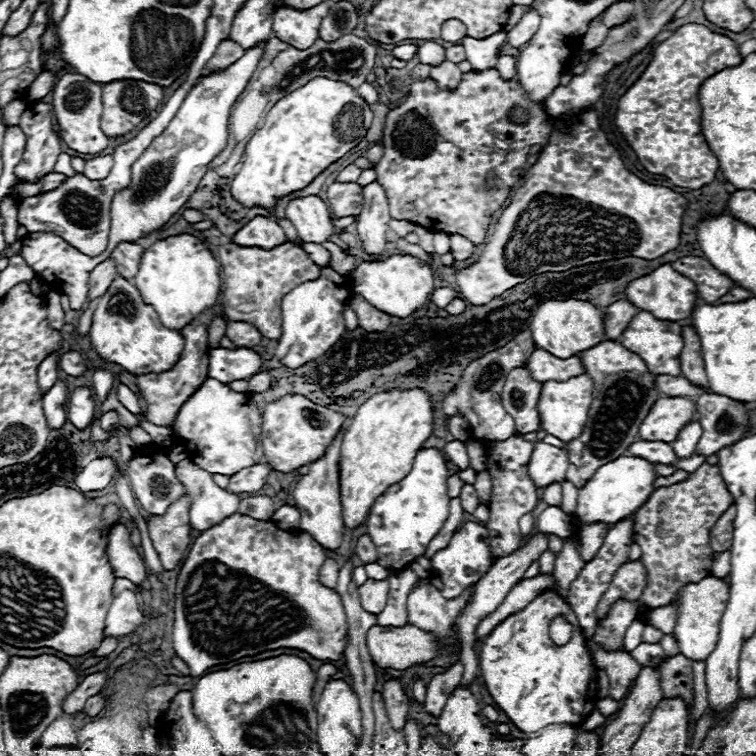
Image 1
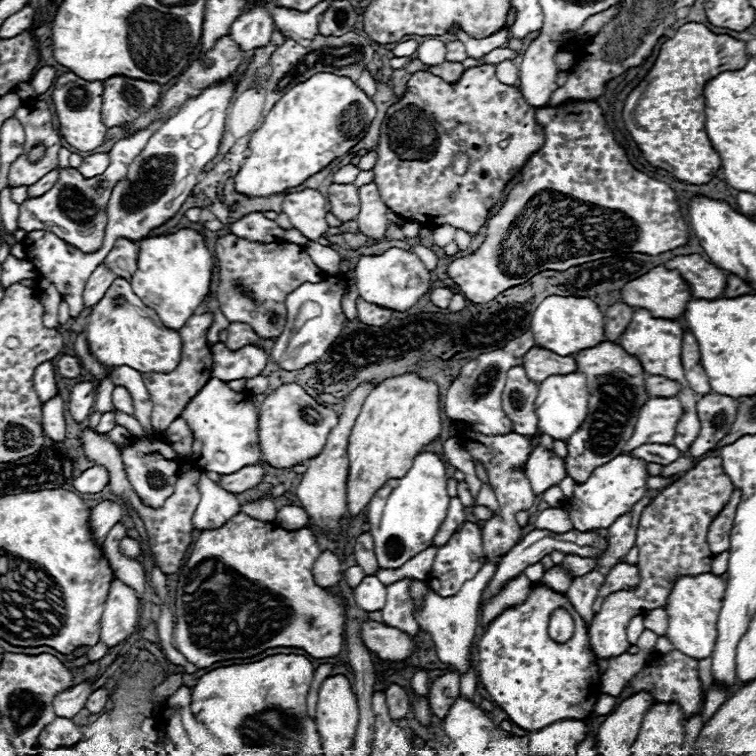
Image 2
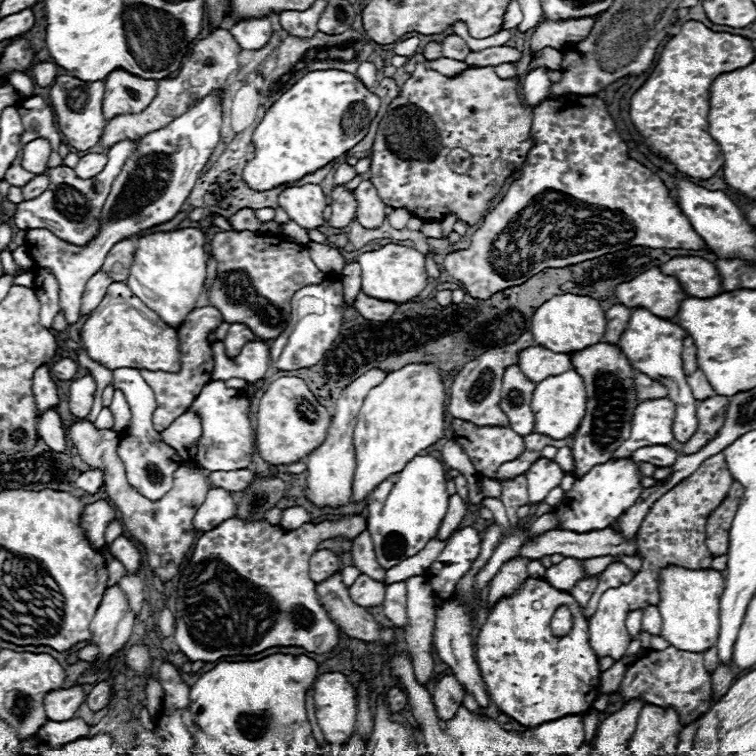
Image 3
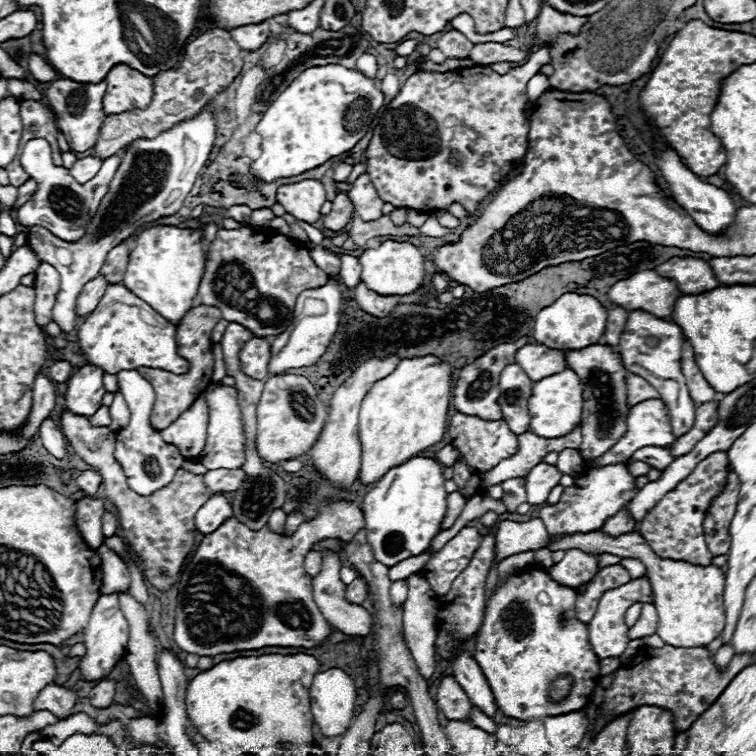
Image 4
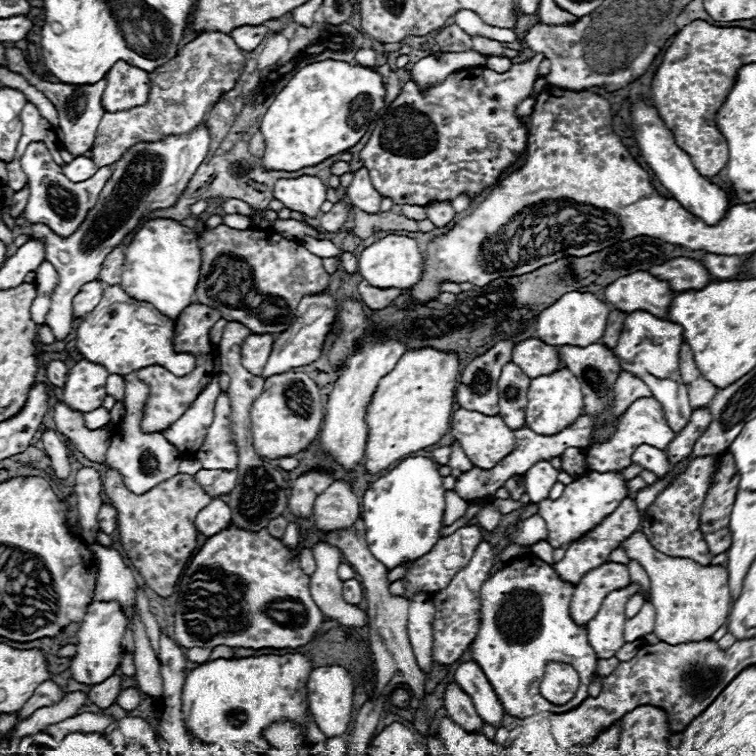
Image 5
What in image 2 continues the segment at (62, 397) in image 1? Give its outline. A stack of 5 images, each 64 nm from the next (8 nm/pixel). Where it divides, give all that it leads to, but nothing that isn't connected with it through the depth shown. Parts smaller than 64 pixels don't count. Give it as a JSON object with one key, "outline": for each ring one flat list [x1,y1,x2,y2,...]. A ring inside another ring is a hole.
{"outline":[[60,394,56,398,48,400,42,406,42,430,46,432,46,438,50,438,54,444,64,442,64,402]]}

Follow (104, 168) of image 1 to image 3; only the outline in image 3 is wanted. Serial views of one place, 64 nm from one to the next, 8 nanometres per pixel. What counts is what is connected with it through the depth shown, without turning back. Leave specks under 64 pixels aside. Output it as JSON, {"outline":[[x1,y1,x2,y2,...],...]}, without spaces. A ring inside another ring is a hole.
{"outline":[[88,154,78,160,78,164,74,166,74,172,78,178,88,180,98,172,102,172,104,166,106,166,106,154]]}

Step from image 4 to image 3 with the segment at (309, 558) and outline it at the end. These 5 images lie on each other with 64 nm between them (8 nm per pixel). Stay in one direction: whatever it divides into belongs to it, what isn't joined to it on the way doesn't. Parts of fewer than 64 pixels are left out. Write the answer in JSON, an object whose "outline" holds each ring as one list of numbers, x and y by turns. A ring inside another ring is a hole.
{"outline":[[318,550,310,558,310,578,314,582,322,582,326,576,330,576,334,570,340,570,340,558,330,550]]}

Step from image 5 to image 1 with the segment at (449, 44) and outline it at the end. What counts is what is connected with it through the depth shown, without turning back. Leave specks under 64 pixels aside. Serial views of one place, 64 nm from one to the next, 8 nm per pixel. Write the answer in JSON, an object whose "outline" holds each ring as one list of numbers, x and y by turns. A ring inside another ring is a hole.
{"outline":[[452,44,448,50,446,50,446,60,458,64,462,60,466,60,466,54,464,54,464,46,462,44]]}

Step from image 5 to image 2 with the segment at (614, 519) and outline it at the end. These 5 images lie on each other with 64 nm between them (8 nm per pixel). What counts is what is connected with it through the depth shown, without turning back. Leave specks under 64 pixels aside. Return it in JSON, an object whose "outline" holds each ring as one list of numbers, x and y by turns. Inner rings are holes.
{"outline":[[554,566,554,568,546,570,546,574,544,574,544,578,542,578,542,582,544,582,548,588,554,588,556,592,562,592,562,594,570,588,572,580,574,580,574,576,568,574,562,566]]}

